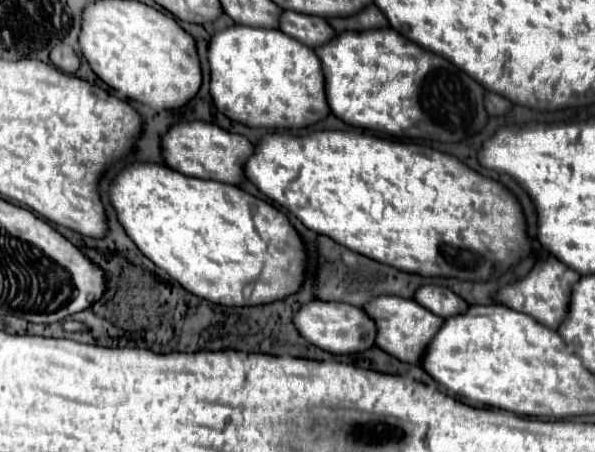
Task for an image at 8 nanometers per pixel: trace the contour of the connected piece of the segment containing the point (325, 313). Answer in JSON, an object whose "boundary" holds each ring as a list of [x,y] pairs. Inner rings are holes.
{"boundary":[[[311,300],[295,312],[295,330],[313,346],[333,352],[333,354],[355,354],[373,346],[375,324],[367,318],[363,310],[343,302],[323,302]]]}

